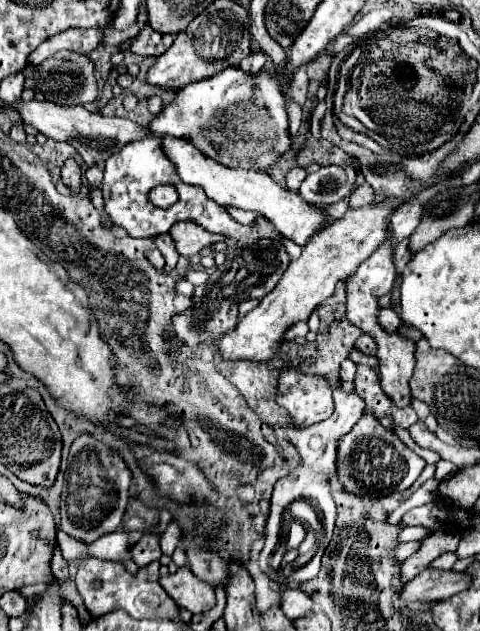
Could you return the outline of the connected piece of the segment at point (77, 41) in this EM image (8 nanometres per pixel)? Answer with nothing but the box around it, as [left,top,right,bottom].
[28,27,100,65]

